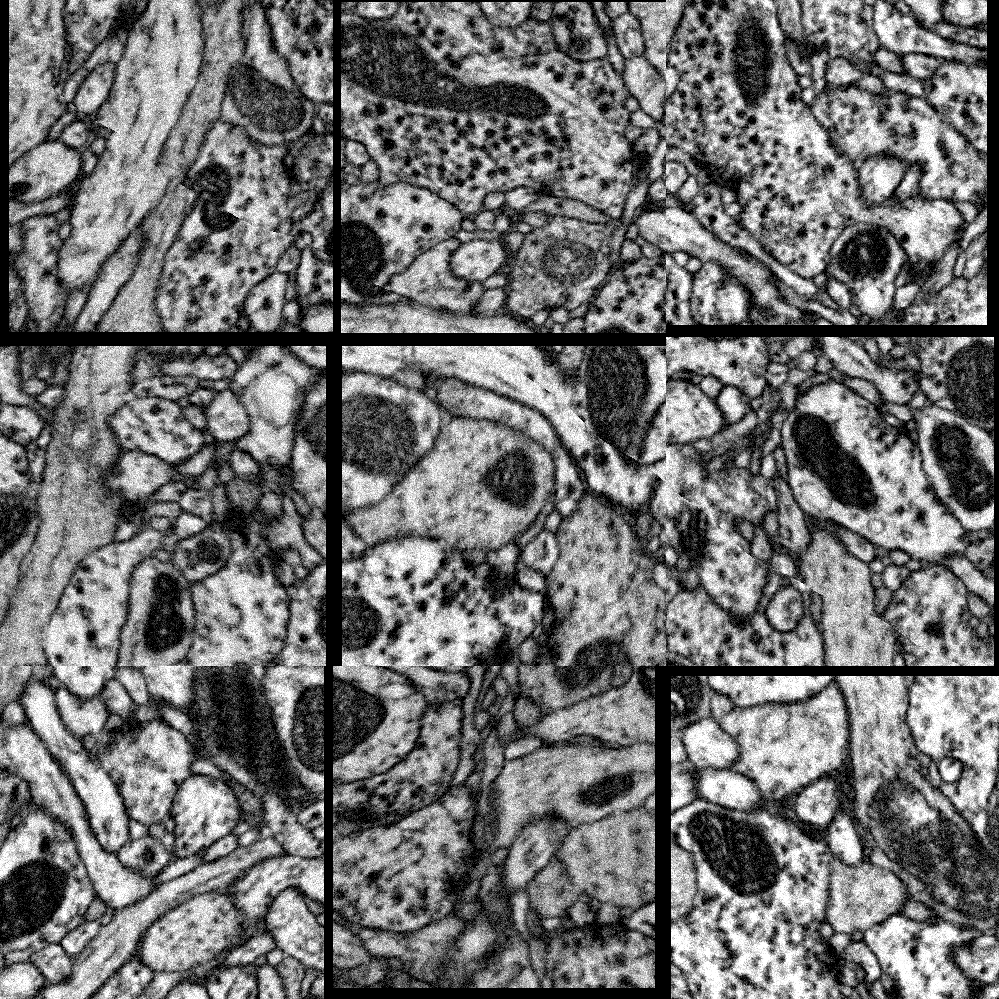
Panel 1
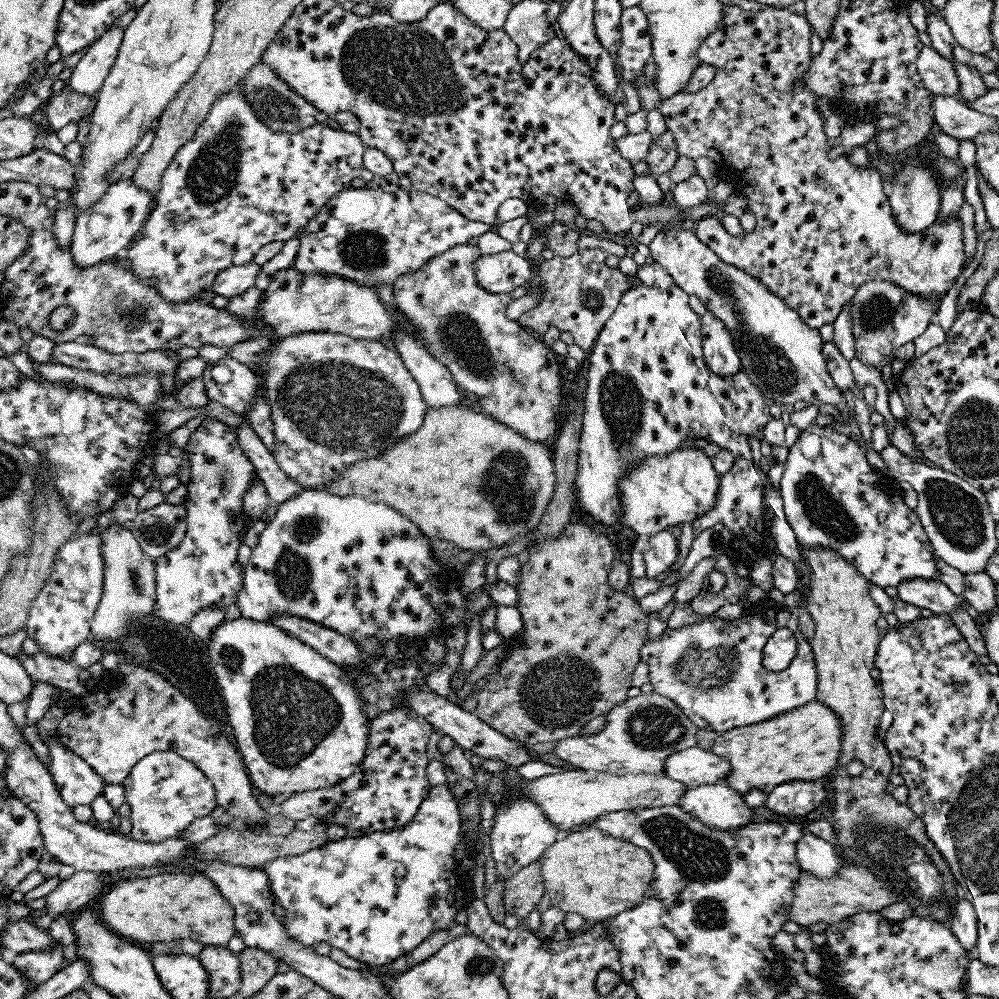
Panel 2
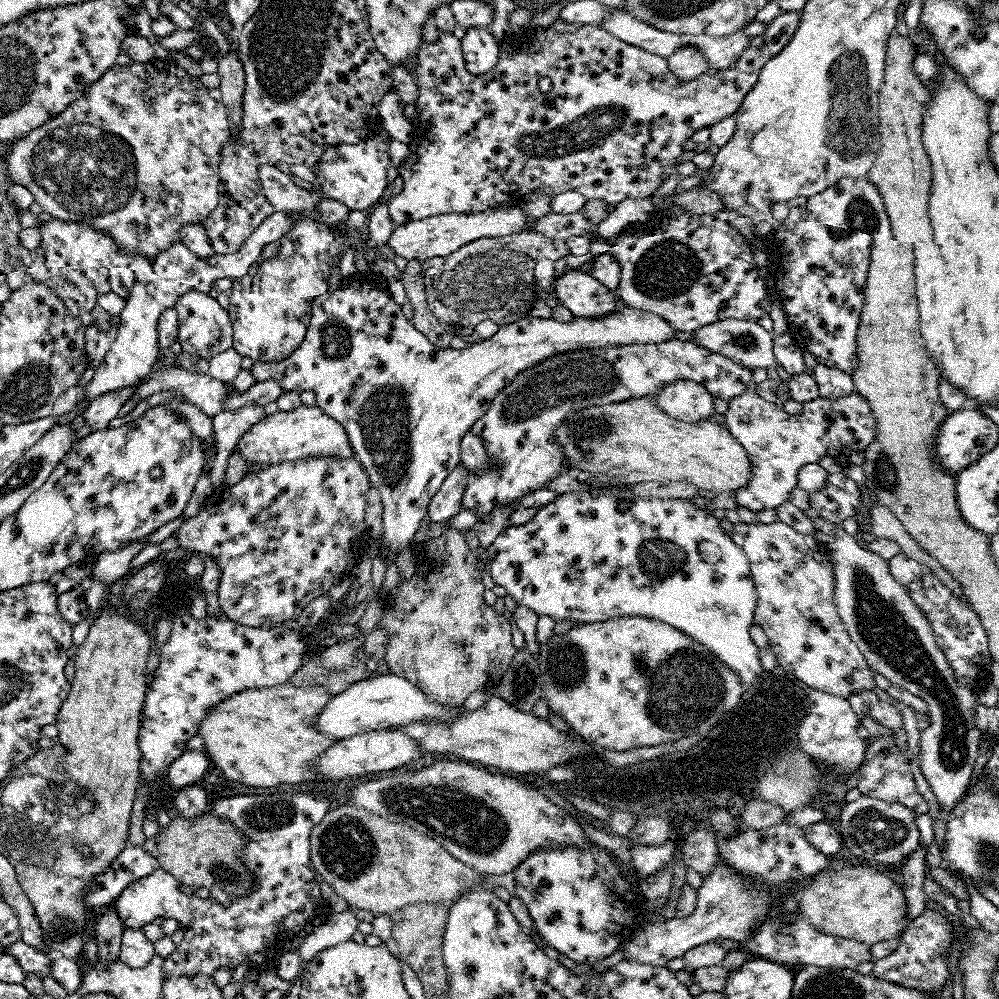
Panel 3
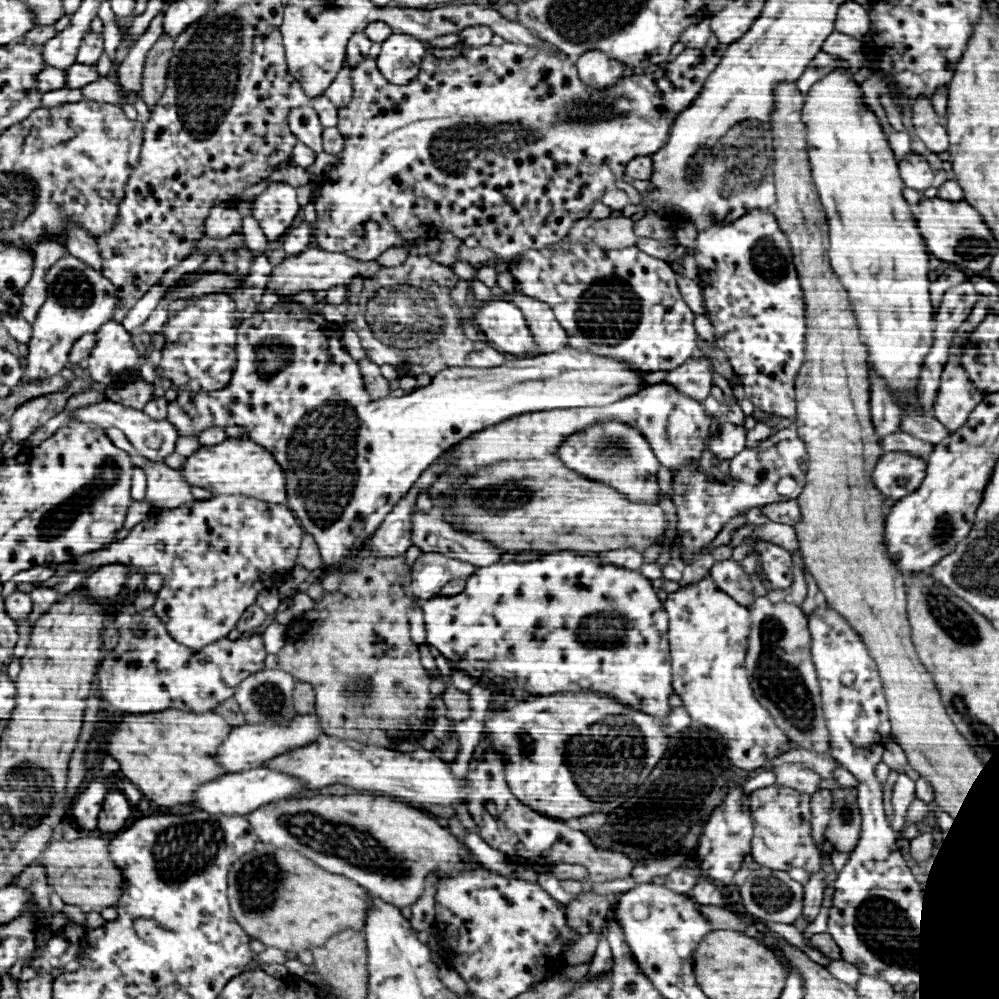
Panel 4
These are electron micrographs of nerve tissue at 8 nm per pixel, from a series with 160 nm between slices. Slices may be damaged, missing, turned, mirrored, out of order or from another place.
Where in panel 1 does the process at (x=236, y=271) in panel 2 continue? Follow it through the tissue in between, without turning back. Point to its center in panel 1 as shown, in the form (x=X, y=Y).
(x=264, y=307)

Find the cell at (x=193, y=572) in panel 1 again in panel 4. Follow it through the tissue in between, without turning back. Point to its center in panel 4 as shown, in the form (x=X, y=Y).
(x=726, y=576)

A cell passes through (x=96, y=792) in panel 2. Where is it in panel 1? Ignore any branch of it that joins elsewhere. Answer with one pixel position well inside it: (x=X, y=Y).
(x=107, y=812)

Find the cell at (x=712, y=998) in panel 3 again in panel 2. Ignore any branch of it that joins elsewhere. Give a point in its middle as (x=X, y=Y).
(x=223, y=963)

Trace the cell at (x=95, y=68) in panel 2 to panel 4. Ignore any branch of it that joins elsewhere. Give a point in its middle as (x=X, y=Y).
(x=915, y=175)

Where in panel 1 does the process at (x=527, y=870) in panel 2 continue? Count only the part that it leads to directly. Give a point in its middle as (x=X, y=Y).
(x=549, y=893)

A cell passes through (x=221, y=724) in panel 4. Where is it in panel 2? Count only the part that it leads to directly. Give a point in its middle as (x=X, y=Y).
(x=800, y=744)

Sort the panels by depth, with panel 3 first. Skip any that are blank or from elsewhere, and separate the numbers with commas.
3, 4, 1, 2

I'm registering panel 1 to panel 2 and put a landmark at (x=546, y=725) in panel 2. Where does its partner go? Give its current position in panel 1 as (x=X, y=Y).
(x=572, y=692)

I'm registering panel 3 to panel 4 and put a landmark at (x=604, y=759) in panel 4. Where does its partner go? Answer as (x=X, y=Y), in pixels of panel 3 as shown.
(x=682, y=686)

